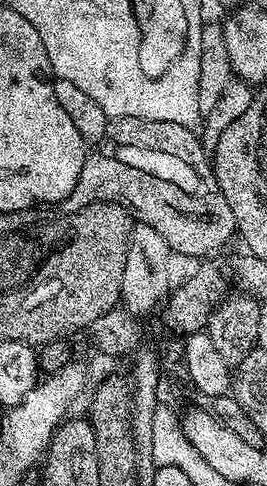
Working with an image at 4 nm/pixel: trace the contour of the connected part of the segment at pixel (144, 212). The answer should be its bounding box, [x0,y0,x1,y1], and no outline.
[60,143,236,261]

